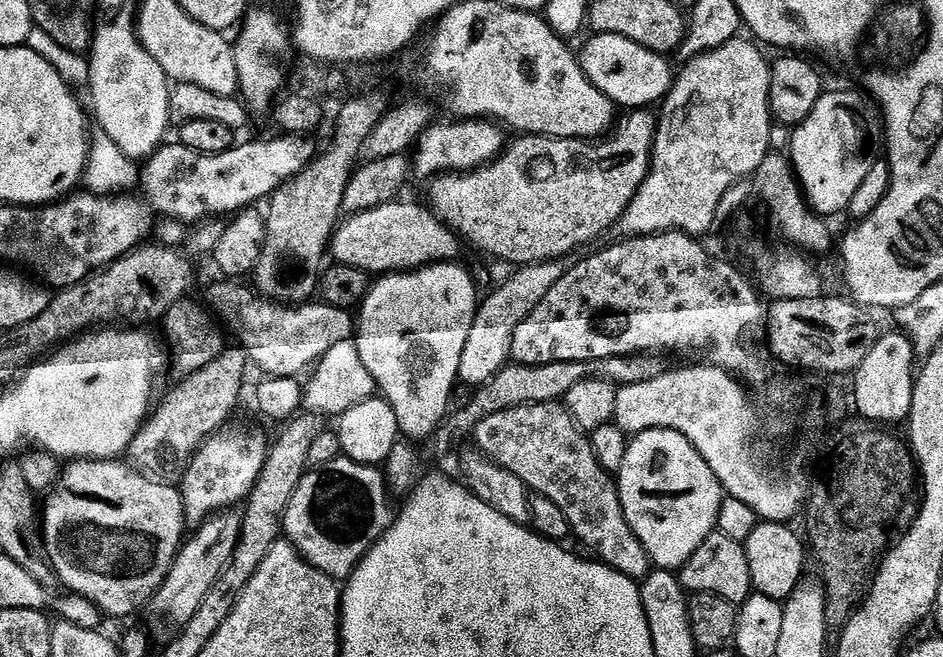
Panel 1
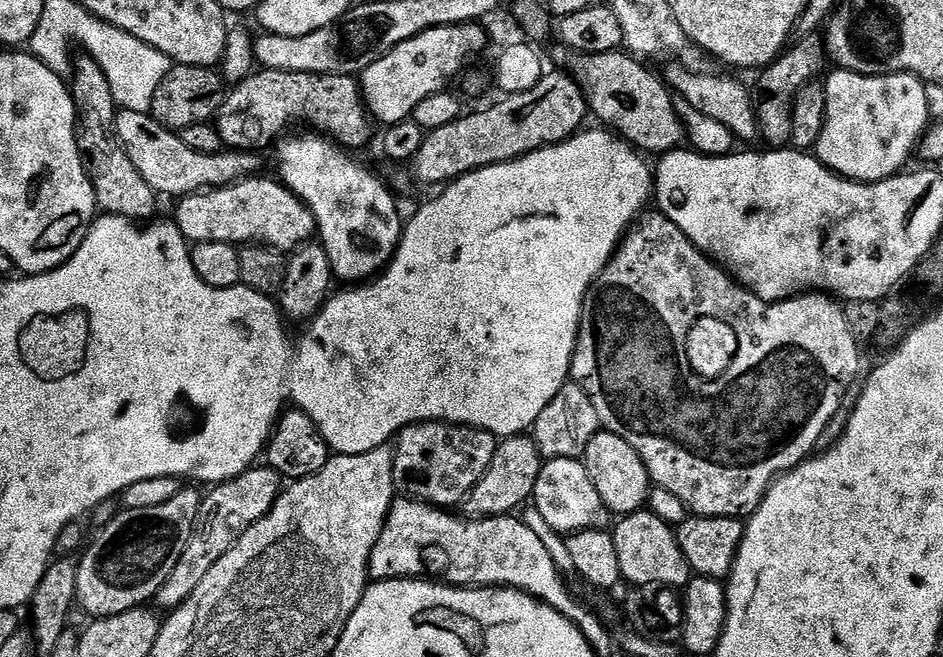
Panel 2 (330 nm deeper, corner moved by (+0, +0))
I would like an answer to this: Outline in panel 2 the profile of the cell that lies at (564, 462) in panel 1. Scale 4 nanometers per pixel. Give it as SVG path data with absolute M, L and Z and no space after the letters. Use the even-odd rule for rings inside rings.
M421 422L409 424L403 428L394 440L392 473L396 479L397 489L405 497L423 500L425 504L434 504L437 508L451 509L451 504L463 505L468 495L474 490L492 462L498 447L497 437L484 428L470 428L467 424L450 424L447 422Z

